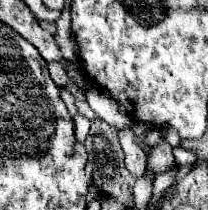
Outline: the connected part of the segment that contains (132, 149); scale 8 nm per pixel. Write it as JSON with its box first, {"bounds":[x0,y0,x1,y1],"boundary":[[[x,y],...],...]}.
{"bounds":[119,129,147,177],"boundary":[[[131,129],[119,131],[119,141],[121,141],[121,147],[125,151],[125,167],[127,167],[127,171],[133,177],[141,177],[145,173],[145,167],[147,167],[147,155],[135,143],[133,131]]]}

